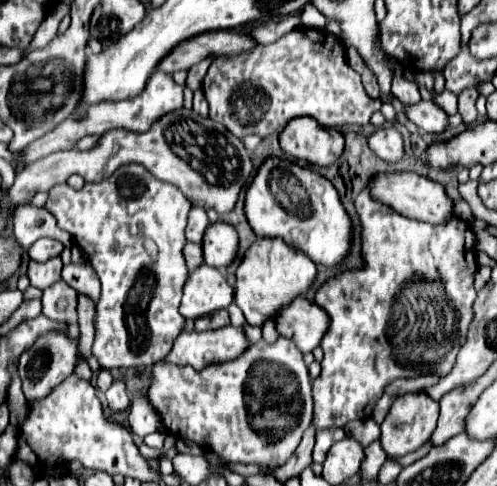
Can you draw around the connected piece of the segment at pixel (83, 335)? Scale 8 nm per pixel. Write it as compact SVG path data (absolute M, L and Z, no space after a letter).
M80 295L78 299L78 315L80 315L80 353L84 359L90 357L90 347L94 341L94 315L96 315L96 303Z

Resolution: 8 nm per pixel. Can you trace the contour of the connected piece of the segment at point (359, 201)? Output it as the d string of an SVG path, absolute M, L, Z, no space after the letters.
M364 187L356 197L356 209L362 223L362 255L366 267L328 279L314 297L332 319L320 345L324 351L322 373L312 383L312 423L316 429L344 427L354 419L370 417L374 403L382 397L382 391L390 381L428 373L448 375L456 363L460 347L466 343L466 333L472 321L472 305L476 299L474 273L478 263L474 253L476 235L466 221L434 227L406 219L394 209L388 209L382 201L376 201L370 187Z

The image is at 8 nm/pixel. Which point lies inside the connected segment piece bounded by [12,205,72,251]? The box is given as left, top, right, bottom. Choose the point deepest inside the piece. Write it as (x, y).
(28, 222)

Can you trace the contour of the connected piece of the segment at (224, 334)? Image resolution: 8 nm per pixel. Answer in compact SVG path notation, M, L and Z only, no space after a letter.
M222 327L218 331L182 331L174 341L174 349L166 357L166 361L176 365L192 365L194 369L202 369L210 363L234 359L248 347L248 339L242 327Z

